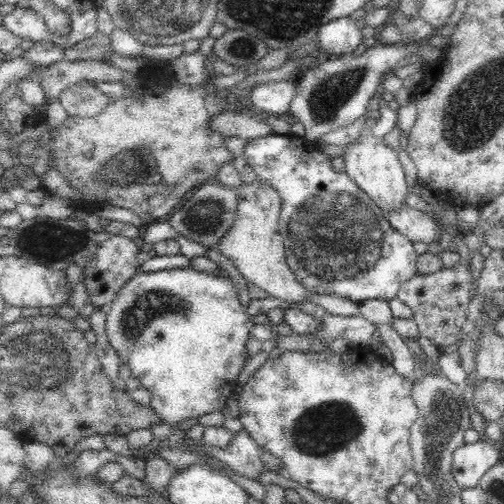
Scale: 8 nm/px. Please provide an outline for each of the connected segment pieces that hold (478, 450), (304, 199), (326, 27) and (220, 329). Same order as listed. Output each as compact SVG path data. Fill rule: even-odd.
M484 438L471 444L464 443L454 450L450 473L458 486L462 488L478 486L478 480L485 470L498 463L498 451L494 444Z
M266 134L264 136L246 139L245 146L242 152L242 158L249 164L253 171L256 172L257 178L262 181L262 183L268 183L272 185L276 191L278 191L278 196L281 200L281 210L279 214L279 233L282 235L285 255L287 258L288 267L294 272L296 279L304 285L309 293L313 294L328 294L337 295L341 298L348 298L353 302L358 304L366 300L371 299L394 299L397 296L398 290L400 290L401 285L404 282L410 280L417 272L417 258L418 253L413 249L413 242L406 238L406 236L394 231L390 227L390 223L386 221L386 217L382 215L382 210L366 193L362 192L362 189L346 175L344 172L335 172L330 167L331 159L320 151L316 144L307 141L304 137L298 137L292 134Z
M349 17L334 18L325 22L317 32L319 48L324 52L325 57L335 57L350 54L362 38L360 28L354 24Z
M191 267L137 273L131 280L126 282L125 286L122 286L122 289L116 294L116 299L106 307L106 311L105 328L108 346L117 353L120 362L129 366L132 378L138 380L142 387L151 392L150 408L156 412L162 422L173 427L182 421L214 413L226 405L230 394L237 386L240 368L248 360L246 342L251 337L251 329L254 326L252 318L243 312L243 308L241 308L238 289L236 289L230 277L208 274L206 271L196 271Z

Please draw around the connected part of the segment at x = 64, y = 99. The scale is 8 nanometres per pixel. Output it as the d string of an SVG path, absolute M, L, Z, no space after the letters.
M92 81L74 83L56 95L68 117L97 117L112 100L101 85Z

